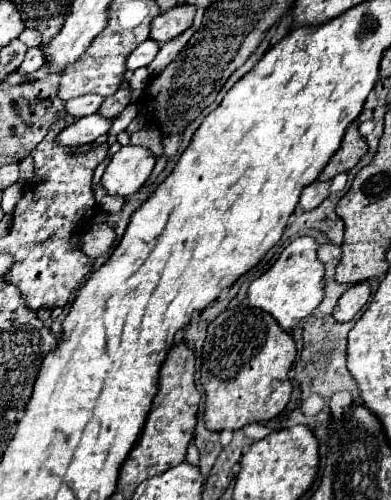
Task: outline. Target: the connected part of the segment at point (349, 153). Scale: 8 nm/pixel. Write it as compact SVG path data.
M350 125L348 131L346 131L346 135L344 135L344 139L342 139L340 149L330 159L330 165L324 167L324 171L320 173L318 181L330 181L338 173L350 171L366 155L366 151L368 151L368 145L366 145L364 137L360 135L358 125Z

